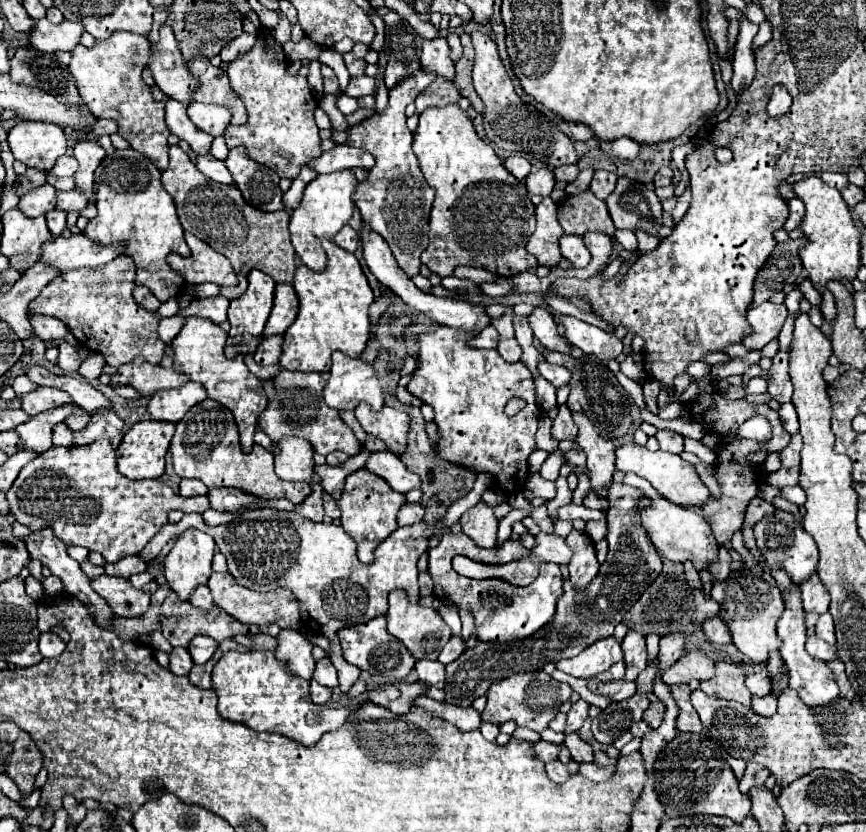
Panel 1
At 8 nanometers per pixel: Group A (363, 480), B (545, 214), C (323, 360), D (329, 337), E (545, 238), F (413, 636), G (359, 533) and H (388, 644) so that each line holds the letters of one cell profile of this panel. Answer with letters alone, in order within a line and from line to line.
A G
B E
C D
F
H

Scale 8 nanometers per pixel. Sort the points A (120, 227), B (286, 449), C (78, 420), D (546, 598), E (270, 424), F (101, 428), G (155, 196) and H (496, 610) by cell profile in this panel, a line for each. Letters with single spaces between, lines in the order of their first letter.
A G
B
C
D H
E
F

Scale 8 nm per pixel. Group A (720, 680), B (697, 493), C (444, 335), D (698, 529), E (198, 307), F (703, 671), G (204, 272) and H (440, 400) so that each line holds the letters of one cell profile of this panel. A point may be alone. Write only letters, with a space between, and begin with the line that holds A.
A
B
C H
D
E
F
G

